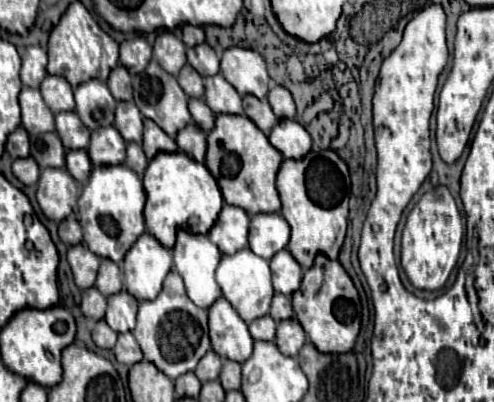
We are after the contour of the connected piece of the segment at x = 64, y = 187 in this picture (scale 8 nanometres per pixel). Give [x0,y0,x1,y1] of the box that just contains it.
[36,168,78,222]

